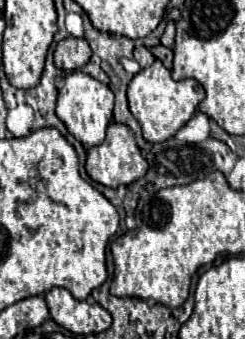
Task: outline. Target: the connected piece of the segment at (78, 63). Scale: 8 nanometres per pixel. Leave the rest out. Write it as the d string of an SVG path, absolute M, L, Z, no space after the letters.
M65 38L55 48L55 66L63 72L73 72L83 68L91 58L91 48L85 38Z

